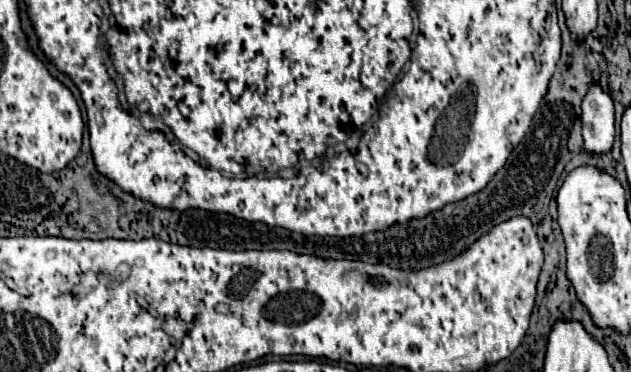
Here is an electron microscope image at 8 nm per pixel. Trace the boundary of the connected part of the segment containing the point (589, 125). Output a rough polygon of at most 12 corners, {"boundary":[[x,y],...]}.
{"boundary":[[593,84],[583,98],[587,154],[615,142],[613,100]]}

